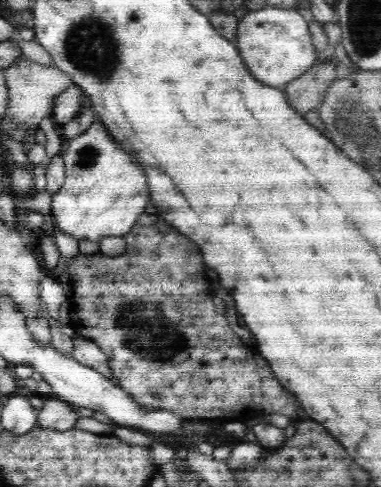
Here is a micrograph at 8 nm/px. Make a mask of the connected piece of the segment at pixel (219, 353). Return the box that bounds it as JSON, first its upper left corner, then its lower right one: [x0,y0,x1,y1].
[62,210,301,420]

